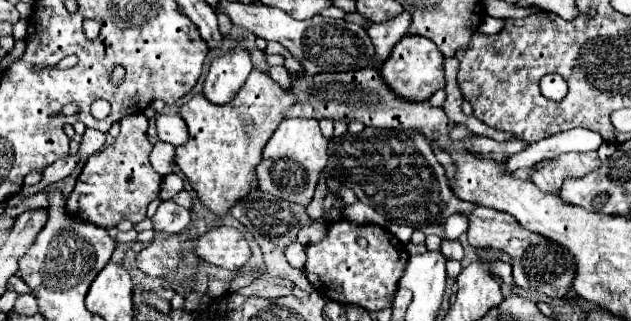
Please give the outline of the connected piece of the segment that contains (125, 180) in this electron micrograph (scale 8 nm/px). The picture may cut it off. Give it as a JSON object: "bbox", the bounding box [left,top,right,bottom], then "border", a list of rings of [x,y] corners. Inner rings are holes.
{"bbox":[66,114,162,228],"border":[[[144,114],[124,118],[114,144],[88,158],[74,192],[66,200],[66,212],[70,216],[84,218],[102,228],[112,228],[120,220],[130,220],[136,224],[146,218],[146,208],[158,196],[162,184],[162,176],[150,164],[152,144],[146,136],[146,128],[148,118]]]}

